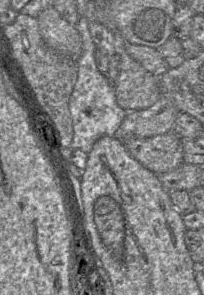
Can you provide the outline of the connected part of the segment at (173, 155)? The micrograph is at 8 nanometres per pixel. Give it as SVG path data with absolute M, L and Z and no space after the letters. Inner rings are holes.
M170 132L145 139L129 137L125 139L125 146L133 158L159 175L184 164L181 140Z

